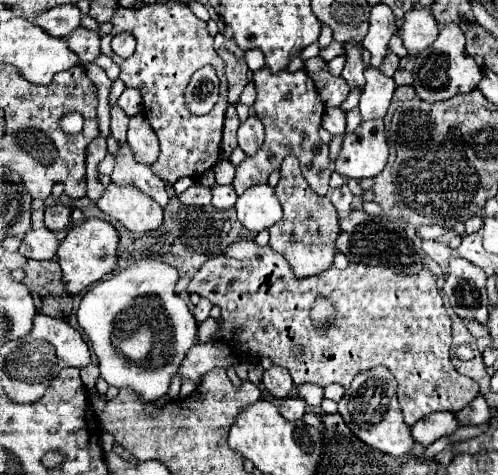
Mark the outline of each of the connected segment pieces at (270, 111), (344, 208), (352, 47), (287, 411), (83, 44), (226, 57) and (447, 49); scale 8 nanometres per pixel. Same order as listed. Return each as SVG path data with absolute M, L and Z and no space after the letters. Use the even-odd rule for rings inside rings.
M262 68L260 72L254 72L254 86L258 92L254 110L266 128L266 140L264 140L260 152L256 152L256 156L244 158L236 166L236 174L234 174L234 182L232 182L236 194L242 196L246 188L268 182L268 176L280 168L282 160L288 154L292 154L302 164L302 172L304 172L304 178L308 180L310 188L318 196L326 196L328 182L332 176L330 152L328 152L328 144L324 144L318 134L322 114L324 114L324 104L314 88L312 78L308 76L306 70L270 72L268 68Z
M344 184L344 186L340 186L340 188L336 188L332 194L330 194L330 200L332 200L332 204L336 206L336 210L338 212L348 212L350 210L350 204L352 204L352 192L350 192L350 188Z
M346 44L346 66L342 72L342 78L348 82L348 86L354 90L364 90L366 78L364 78L364 62L362 62L362 48L356 48L356 44Z
M288 398L280 406L280 414L286 420L298 420L304 416L304 412L306 412L306 402L302 398Z
M76 28L68 36L68 48L80 58L80 62L94 62L100 56L100 34L86 28Z
M222 34L214 36L214 50L224 60L224 74L228 80L228 102L238 104L240 94L248 84L248 66L244 64L244 52L236 46L234 40L228 40Z
M448 24L440 30L436 42L416 56L412 86L416 88L416 94L422 100L440 102L440 100L450 100L456 94L472 92L478 86L480 78L482 78L482 70L472 60L472 56L466 54L464 34L460 32L460 28L456 28L456 24Z

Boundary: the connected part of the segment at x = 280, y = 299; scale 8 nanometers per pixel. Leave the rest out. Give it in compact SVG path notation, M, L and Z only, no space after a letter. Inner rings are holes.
M236 240L226 248L222 256L208 260L196 272L188 286L188 292L196 292L212 304L220 306L222 324L216 336L220 336L222 342L238 344L232 348L246 358L270 358L274 366L284 366L292 374L294 384L312 382L326 388L328 384L336 382L346 390L356 374L372 370L376 366L386 366L398 382L396 394L406 426L412 426L420 418L440 410L456 414L478 396L478 384L452 368L450 316L436 288L436 274L432 274L430 270L420 270L418 274L406 276L384 266L348 264L348 268L344 270L328 268L322 274L298 278L286 258L274 252L270 246L258 246L254 240ZM316 296L336 300L336 304L344 308L344 332L326 334L312 322L310 308ZM292 346L300 348L302 354L296 356L292 352Z

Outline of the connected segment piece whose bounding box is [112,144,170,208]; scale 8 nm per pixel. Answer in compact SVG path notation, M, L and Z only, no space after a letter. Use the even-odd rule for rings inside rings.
M128 144L118 148L118 156L116 156L114 172L112 172L112 182L118 186L124 184L124 186L138 188L140 192L144 192L146 196L156 200L162 208L170 200L170 196L166 192L166 184L158 176L154 176L150 166L134 160L134 154Z

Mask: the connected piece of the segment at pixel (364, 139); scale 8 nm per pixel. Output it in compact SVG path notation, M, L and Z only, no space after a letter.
M380 118L364 120L356 132L344 136L344 144L336 160L336 172L354 180L374 178L384 170L388 152L384 122Z

